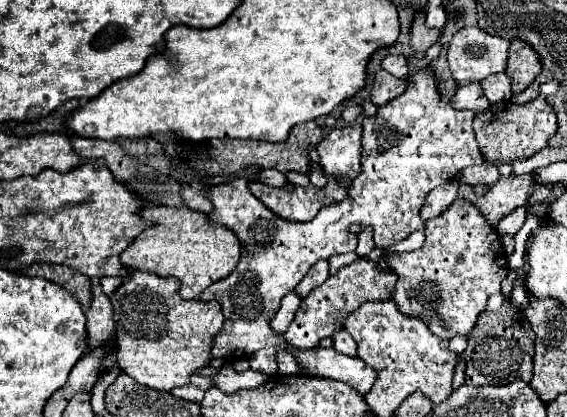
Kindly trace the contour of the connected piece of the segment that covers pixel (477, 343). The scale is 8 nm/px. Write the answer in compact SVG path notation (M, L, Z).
M525 259L521 271L509 271L507 277L503 279L501 293L507 295L503 305L497 311L487 311L487 313L479 315L477 327L473 327L473 331L467 339L467 349L461 355L463 361L467 363L465 383L469 383L473 387L481 387L481 385L505 385L515 379L523 379L527 383L531 381L535 335L533 335L533 329L529 327L529 321L525 319L523 311L509 305L515 281L527 277L527 273L529 273L529 261Z

